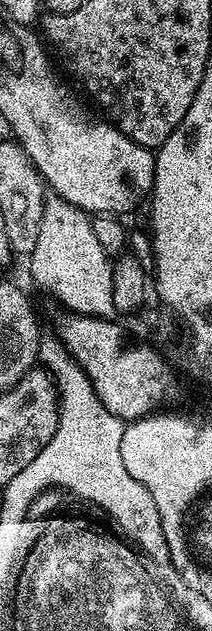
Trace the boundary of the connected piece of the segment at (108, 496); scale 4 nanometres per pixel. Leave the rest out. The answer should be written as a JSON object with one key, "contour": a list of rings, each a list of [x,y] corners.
{"contour":[[[44,338],[40,342],[38,362],[55,380],[61,404],[59,424],[54,439],[49,441],[49,445],[45,445],[45,449],[41,449],[39,458],[25,465],[25,473],[55,471],[58,467],[62,471],[85,471],[85,491],[78,498],[97,503],[107,517],[119,515],[119,523],[123,523],[123,527],[131,531],[130,542],[147,559],[151,558],[152,564],[159,567],[170,564],[171,554],[167,548],[165,533],[161,529],[161,513],[157,513],[157,501],[153,501],[153,493],[149,493],[149,489],[145,489],[141,481],[129,477],[129,469],[125,469],[125,461],[121,461],[124,420],[109,413],[109,409],[99,403],[89,377],[75,364],[58,338],[50,338]]]}

